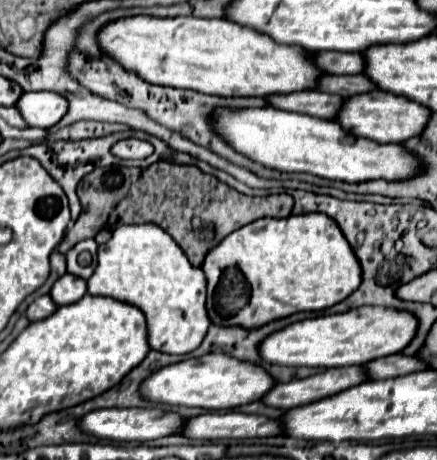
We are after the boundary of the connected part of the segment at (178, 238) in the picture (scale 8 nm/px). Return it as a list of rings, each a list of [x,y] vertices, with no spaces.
[[[154,162],[152,166],[144,168],[136,186],[140,190],[132,190],[130,196],[126,196],[118,206],[116,206],[116,214],[118,214],[118,224],[142,224],[142,222],[154,222],[156,226],[162,226],[162,230],[166,230],[174,242],[182,248],[182,252],[188,256],[188,260],[192,262],[192,266],[200,266],[204,262],[204,256],[208,254],[208,250],[212,250],[214,246],[218,246],[230,232],[258,220],[258,218],[286,218],[292,214],[292,204],[294,200],[288,194],[276,194],[276,196],[262,196],[262,198],[252,198],[252,196],[244,196],[240,192],[236,192],[234,188],[230,188],[228,184],[220,182],[216,176],[212,174],[204,174],[200,168],[196,166],[188,166],[188,164],[172,164],[172,162]]]

